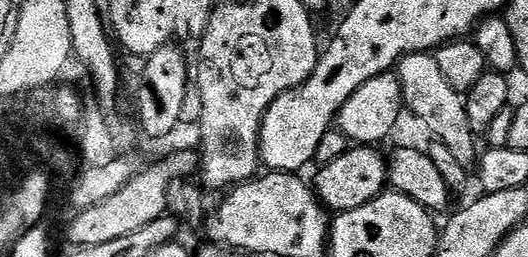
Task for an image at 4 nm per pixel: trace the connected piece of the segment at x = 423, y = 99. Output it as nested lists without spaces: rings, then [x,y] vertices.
[[[433,53],[409,54],[397,63],[396,73],[402,89],[402,100],[407,111],[410,110],[426,125],[429,136],[435,142],[444,143],[453,153],[455,159],[467,168],[475,165],[480,149],[476,143],[476,135],[472,132],[472,124],[468,124],[466,99],[448,84],[448,79],[440,73],[440,64]]]

